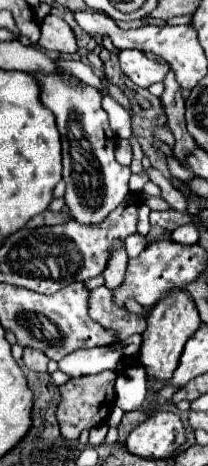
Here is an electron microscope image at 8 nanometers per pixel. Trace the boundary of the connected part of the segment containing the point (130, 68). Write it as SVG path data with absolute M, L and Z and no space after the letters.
M121 50L119 66L121 72L141 88L149 88L153 82L161 82L169 70L167 64L145 58L141 50Z

